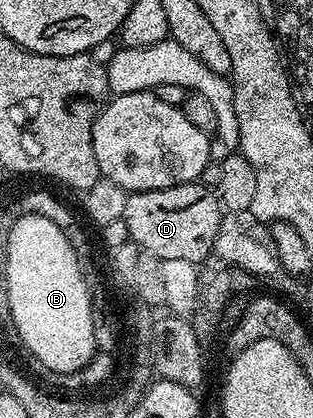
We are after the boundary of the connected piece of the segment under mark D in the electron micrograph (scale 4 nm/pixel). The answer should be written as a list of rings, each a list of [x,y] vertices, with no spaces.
[[[198,180],[171,188],[132,191],[127,200],[124,219],[130,239],[141,247],[144,253],[153,254],[161,260],[191,260],[201,264],[213,254],[213,245],[219,236],[222,217],[223,207],[218,191],[203,185]]]

